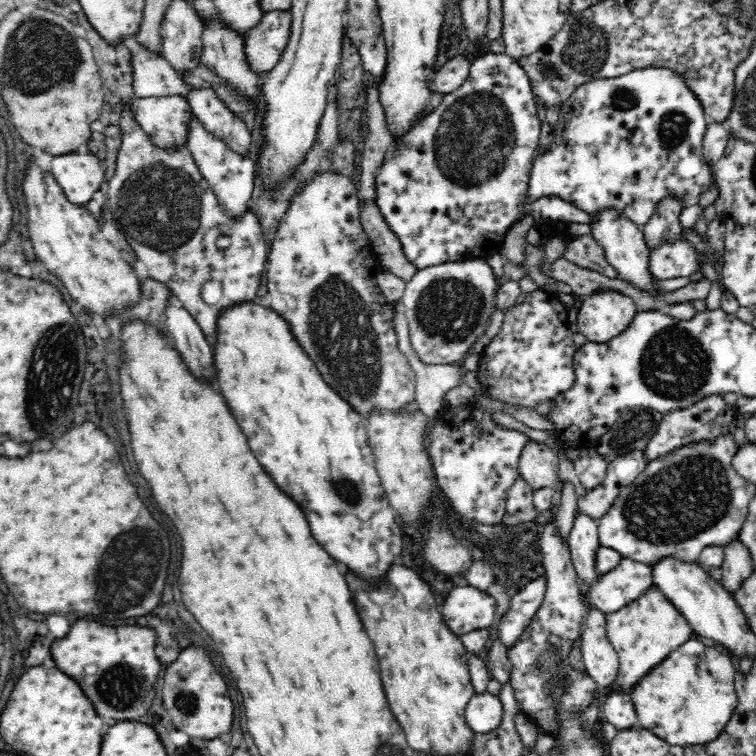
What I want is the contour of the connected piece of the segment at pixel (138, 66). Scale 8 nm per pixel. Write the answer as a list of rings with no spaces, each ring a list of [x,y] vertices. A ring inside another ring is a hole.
[[[141,46],[140,49],[132,54],[132,89],[134,89],[134,96],[136,98],[148,98],[148,97],[160,97],[160,96],[188,96],[188,92],[192,90],[193,86],[184,82],[182,76],[176,73],[176,70],[172,68],[172,65],[159,54],[154,54],[151,50],[148,50],[146,46]]]

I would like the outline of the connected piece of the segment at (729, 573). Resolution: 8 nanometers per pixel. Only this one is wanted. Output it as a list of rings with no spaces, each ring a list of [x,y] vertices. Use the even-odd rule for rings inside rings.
[[[740,539],[731,540],[724,546],[724,562],[720,583],[733,593],[740,588],[741,582],[754,570],[753,561],[747,546]]]

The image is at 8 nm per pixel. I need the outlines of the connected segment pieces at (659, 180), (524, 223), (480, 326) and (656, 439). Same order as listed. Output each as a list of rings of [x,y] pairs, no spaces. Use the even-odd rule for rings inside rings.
[[[651,68],[634,70],[632,73],[622,77],[612,79],[592,80],[583,86],[577,87],[575,91],[559,106],[559,118],[556,124],[552,127],[554,139],[549,146],[548,152],[540,154],[533,162],[529,174],[529,183],[526,191],[525,202],[532,204],[542,196],[559,196],[562,200],[569,202],[587,212],[588,214],[598,214],[604,208],[613,208],[617,212],[621,212],[627,216],[634,224],[643,227],[648,219],[654,214],[656,206],[666,198],[666,196],[675,196],[684,207],[698,204],[699,196],[707,190],[712,184],[710,177],[712,169],[709,164],[703,159],[703,139],[708,126],[707,118],[704,114],[704,109],[696,95],[686,87],[684,79],[680,75],[676,75],[674,71],[664,68]]]
[[[528,213],[510,226],[499,252],[510,264],[524,264],[525,246],[528,244],[527,232],[533,225],[532,215]]]
[[[485,259],[445,262],[417,270],[410,282],[405,284],[402,301],[408,321],[409,339],[418,358],[426,364],[461,363],[473,351],[474,343],[490,324],[499,286],[500,280]]]
[[[708,395],[706,398],[692,403],[692,406],[668,411],[663,414],[660,426],[648,442],[644,455],[650,462],[692,442],[716,440],[720,436],[726,436],[730,432],[730,424],[734,422],[737,416],[739,416],[738,410],[726,403],[723,395]]]

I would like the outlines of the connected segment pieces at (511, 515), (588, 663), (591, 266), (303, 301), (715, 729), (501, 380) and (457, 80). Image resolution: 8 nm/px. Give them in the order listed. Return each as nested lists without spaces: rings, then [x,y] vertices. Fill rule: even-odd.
[[[519,476],[508,490],[502,524],[513,526],[536,519],[539,510],[534,507],[533,495],[534,490]]]
[[[586,608],[581,636],[586,673],[602,689],[616,680],[619,671],[619,656],[606,633],[606,615],[596,608]]]
[[[592,234],[566,240],[563,257],[586,270],[594,270],[608,278],[617,277],[616,269],[607,261],[604,249]]]
[[[316,172],[310,178],[310,182],[298,194],[292,196],[286,214],[282,216],[282,220],[277,225],[276,234],[274,234],[274,240],[272,240],[272,246],[270,246],[270,252],[267,252],[268,268],[266,269],[266,288],[267,292],[270,293],[270,308],[289,322],[290,330],[294,335],[295,341],[302,346],[302,350],[316,364],[318,372],[322,372],[320,376],[324,378],[324,382],[328,382],[328,386],[332,386],[356,412],[359,412],[363,417],[368,416],[368,412],[372,412],[376,408],[377,410],[399,412],[399,414],[413,414],[416,409],[415,386],[417,378],[414,369],[398,346],[393,305],[386,300],[384,293],[378,287],[377,274],[384,270],[384,268],[379,264],[378,257],[368,240],[368,235],[360,224],[359,204],[357,189],[350,181],[350,178],[336,174],[335,172]]]
[[[690,638],[677,646],[662,662],[652,667],[630,690],[638,726],[652,731],[670,746],[692,746],[714,740],[735,711],[738,697],[735,689],[737,662],[719,647],[705,646]]]
[[[537,289],[524,302],[504,313],[499,332],[480,354],[477,375],[486,394],[511,404],[532,408],[566,392],[574,382],[576,344],[568,327],[568,310],[557,293]]]
[[[461,55],[452,58],[434,72],[429,80],[429,88],[434,93],[448,94],[457,90],[464,82],[467,82],[472,60],[469,56]]]

